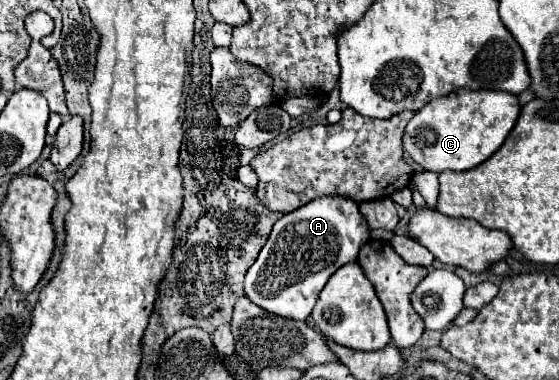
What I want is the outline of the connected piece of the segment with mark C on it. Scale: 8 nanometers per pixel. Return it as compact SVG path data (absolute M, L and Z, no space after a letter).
M454 91L446 99L438 97L430 101L422 111L414 113L412 121L406 125L404 133L404 151L422 167L422 171L432 171L440 175L442 171L468 171L490 159L504 143L508 133L512 131L520 113L520 105L516 95L504 91Z

